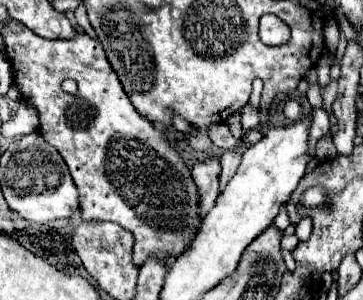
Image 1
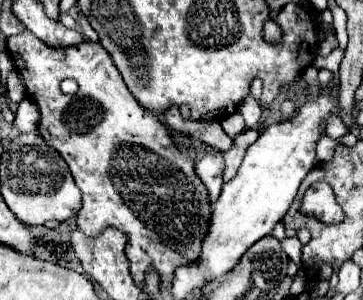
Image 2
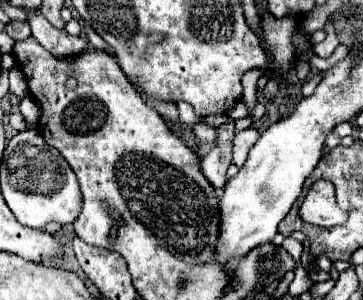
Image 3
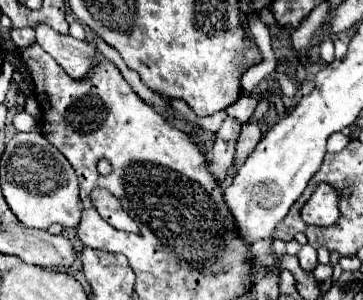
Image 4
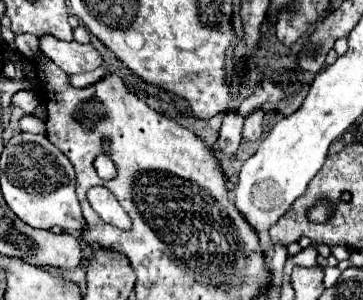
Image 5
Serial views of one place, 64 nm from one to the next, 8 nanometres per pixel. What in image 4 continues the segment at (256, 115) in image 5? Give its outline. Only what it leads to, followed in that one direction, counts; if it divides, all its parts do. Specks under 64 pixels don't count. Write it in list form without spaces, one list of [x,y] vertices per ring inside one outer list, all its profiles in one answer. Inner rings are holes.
[[[244,124],[242,126],[242,132],[240,132],[240,138],[238,138],[238,144],[236,144],[234,164],[232,164],[234,172],[246,162],[246,158],[256,148],[256,144],[260,142],[260,138],[262,138],[262,132],[260,132],[258,124]]]

